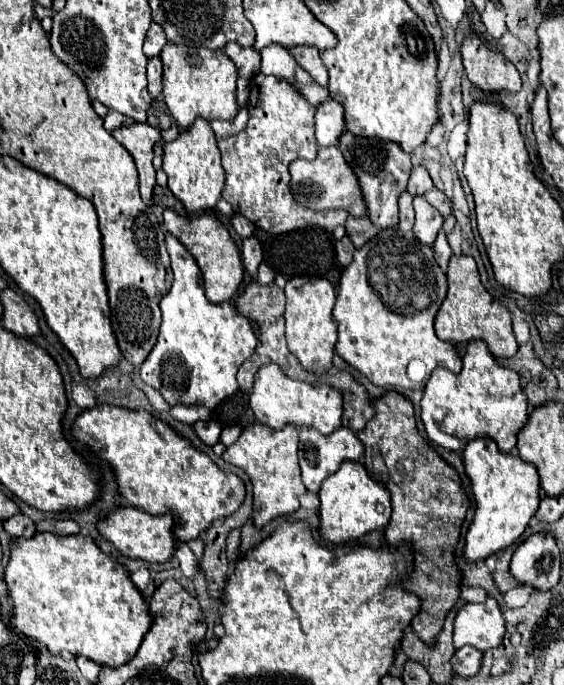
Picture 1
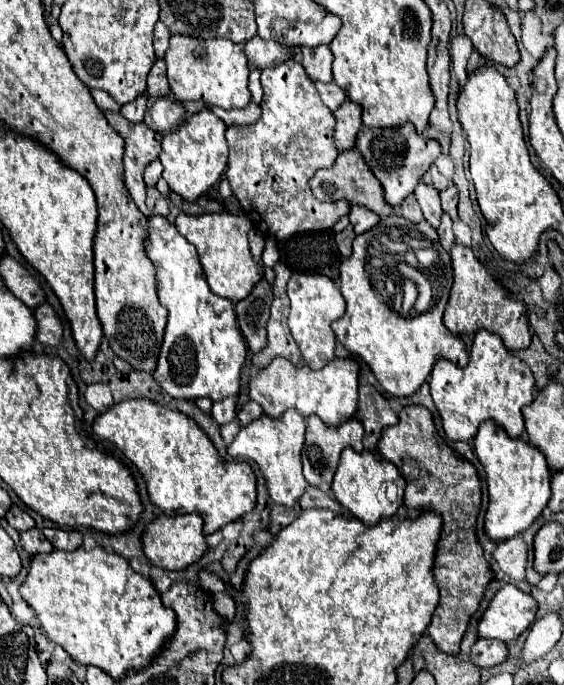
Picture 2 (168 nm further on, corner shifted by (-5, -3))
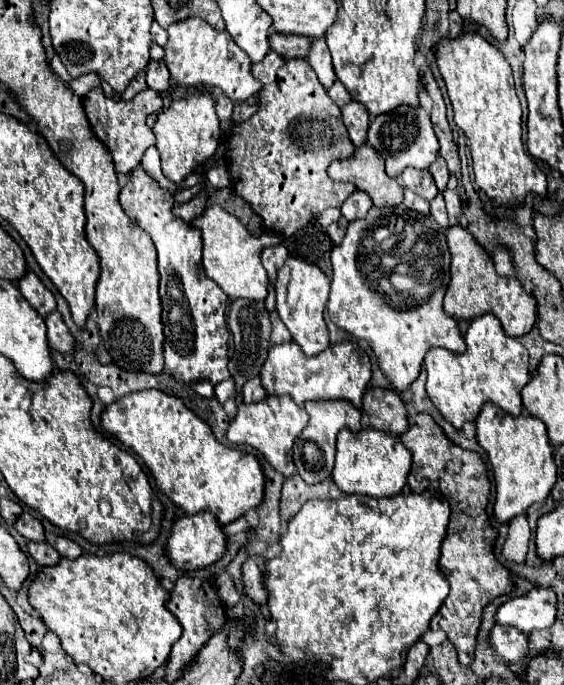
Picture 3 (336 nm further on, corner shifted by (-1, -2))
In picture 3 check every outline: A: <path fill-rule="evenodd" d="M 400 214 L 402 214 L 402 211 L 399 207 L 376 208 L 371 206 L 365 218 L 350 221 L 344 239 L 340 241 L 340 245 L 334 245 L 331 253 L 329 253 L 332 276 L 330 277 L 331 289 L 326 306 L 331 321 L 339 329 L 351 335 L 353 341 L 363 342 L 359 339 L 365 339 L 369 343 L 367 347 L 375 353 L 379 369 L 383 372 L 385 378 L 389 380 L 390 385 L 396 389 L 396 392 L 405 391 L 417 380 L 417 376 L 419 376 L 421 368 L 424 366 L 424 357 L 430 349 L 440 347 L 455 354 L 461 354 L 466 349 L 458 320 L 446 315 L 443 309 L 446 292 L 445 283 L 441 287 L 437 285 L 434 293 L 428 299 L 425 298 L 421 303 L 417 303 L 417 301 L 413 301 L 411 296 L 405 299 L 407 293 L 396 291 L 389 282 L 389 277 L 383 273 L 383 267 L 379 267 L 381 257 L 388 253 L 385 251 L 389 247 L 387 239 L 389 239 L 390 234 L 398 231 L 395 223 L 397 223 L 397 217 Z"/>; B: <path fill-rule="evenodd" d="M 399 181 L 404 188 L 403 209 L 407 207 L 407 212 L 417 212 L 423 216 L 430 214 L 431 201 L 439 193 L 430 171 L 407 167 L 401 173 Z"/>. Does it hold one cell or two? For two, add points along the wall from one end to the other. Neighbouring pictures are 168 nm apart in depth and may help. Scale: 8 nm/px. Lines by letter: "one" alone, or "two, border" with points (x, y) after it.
A: one
B: two, border (404, 188), (409, 188), (429, 204)

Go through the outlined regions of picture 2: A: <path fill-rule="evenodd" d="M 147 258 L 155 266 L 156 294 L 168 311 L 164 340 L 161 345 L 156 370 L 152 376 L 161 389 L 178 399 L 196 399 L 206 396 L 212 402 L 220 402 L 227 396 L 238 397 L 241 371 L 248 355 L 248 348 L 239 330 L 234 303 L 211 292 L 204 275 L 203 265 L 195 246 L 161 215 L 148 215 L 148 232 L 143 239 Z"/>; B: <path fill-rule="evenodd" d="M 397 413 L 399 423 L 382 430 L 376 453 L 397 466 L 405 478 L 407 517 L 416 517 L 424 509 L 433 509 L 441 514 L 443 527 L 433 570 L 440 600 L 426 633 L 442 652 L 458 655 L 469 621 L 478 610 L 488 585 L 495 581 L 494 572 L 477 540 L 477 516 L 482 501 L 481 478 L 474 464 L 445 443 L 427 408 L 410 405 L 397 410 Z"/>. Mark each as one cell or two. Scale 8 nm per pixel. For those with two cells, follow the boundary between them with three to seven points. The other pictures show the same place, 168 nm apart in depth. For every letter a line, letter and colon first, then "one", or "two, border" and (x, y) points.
A: one
B: one

